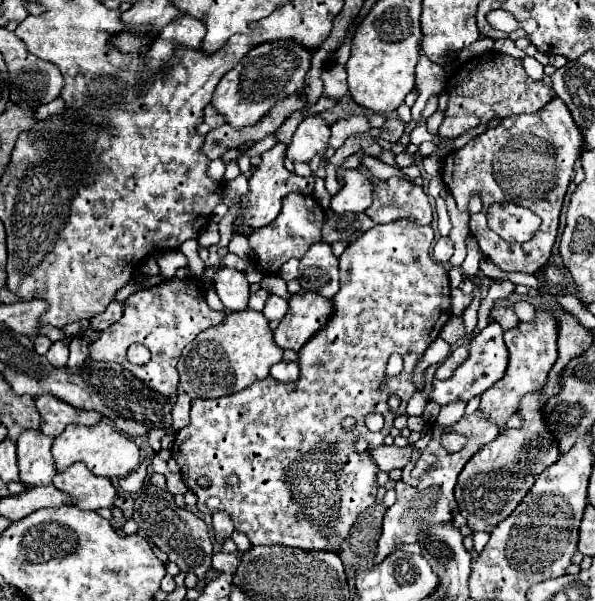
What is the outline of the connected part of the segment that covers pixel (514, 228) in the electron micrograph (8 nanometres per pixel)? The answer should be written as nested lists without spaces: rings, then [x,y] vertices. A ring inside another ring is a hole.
[[[500,202],[488,208],[488,226],[506,242],[524,242],[532,238],[532,234],[540,226],[540,218],[518,204]]]

